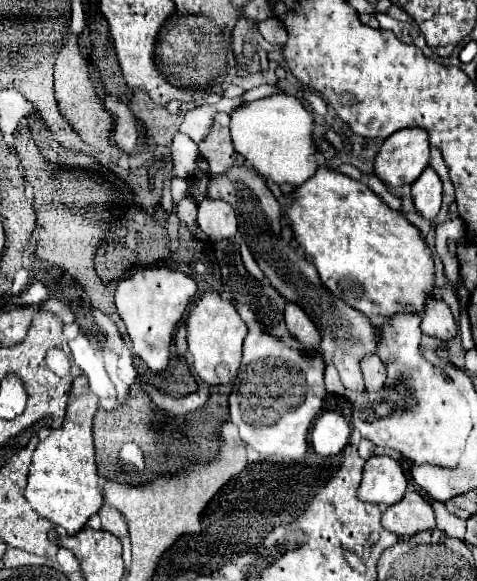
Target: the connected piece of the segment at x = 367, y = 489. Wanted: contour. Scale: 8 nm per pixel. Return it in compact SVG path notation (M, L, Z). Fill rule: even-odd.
M372 456L364 464L358 498L364 502L392 506L406 492L406 476L402 466L390 456Z

